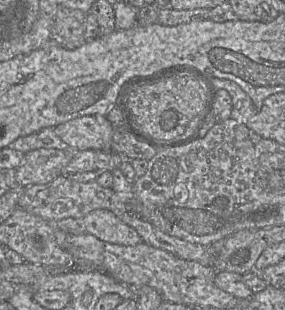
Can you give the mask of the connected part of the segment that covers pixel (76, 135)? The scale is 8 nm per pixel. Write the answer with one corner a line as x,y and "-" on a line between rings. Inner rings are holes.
87,115
69,120
54,128
72,151
103,150
112,151
115,128
103,115

